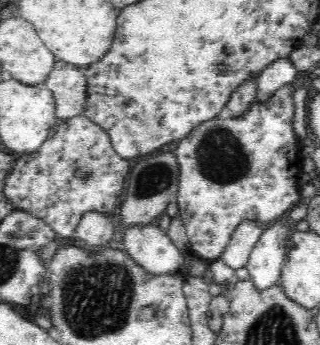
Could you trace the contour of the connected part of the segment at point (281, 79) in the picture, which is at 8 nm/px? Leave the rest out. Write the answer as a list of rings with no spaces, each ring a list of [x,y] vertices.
[[[288,58],[277,60],[257,77],[257,95],[254,102],[263,106],[269,102],[274,92],[295,79],[297,71],[291,67]]]

